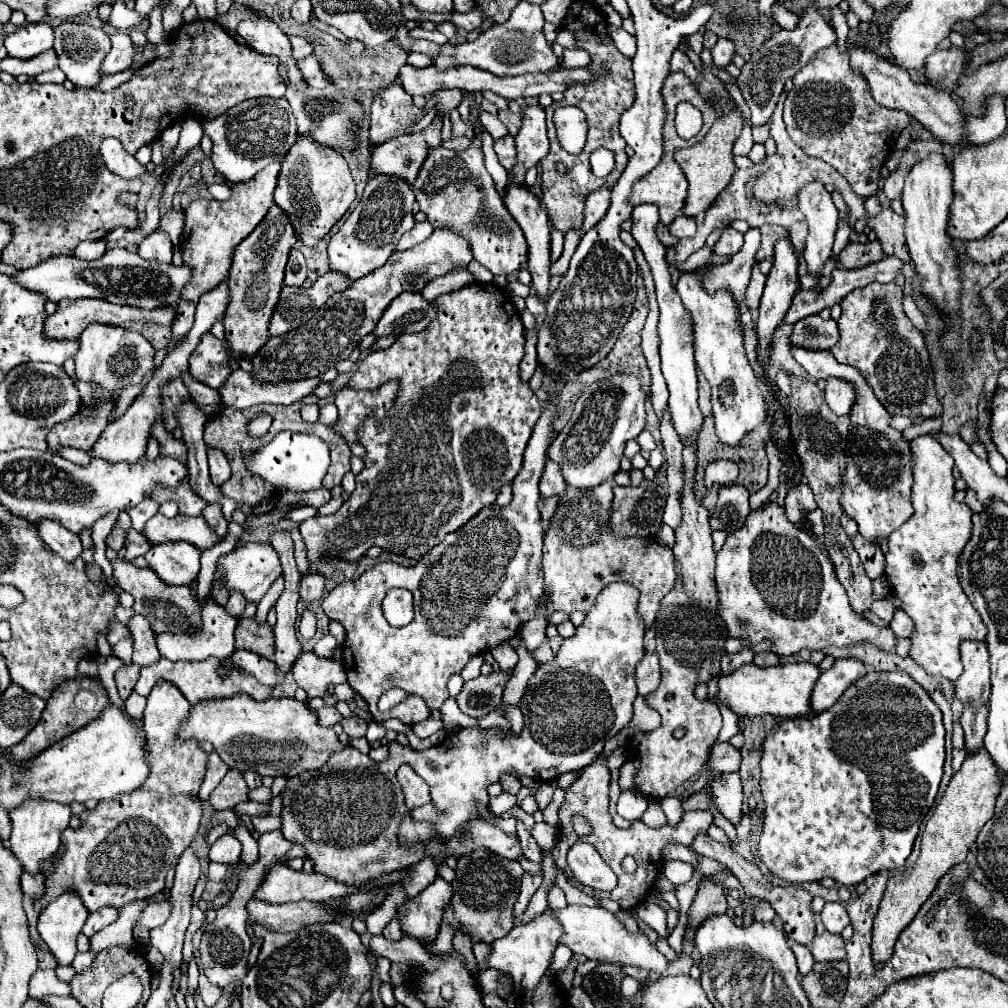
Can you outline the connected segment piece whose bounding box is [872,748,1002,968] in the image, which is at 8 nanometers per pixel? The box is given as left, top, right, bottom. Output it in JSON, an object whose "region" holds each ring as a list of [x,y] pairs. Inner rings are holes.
{"region":[[[984,748],[976,754],[968,754],[962,768],[952,776],[940,804],[934,808],[934,814],[926,822],[918,860],[914,862],[914,866],[908,866],[906,870],[894,874],[886,884],[886,892],[874,918],[872,930],[872,960],[878,968],[884,968],[884,964],[892,958],[898,936],[918,914],[924,900],[930,898],[930,894],[938,886],[938,880],[952,866],[966,860],[966,854],[976,842],[978,832],[994,816],[994,802],[1000,788],[1002,782],[1000,778],[996,778],[996,766],[992,766],[992,760],[988,758],[988,754],[984,754]]]}

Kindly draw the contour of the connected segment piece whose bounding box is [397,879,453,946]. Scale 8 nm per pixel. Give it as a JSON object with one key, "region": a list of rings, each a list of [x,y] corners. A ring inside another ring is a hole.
{"region":[[[444,879],[434,881],[418,896],[397,908],[400,928],[420,944],[432,944],[438,936],[442,914],[450,904],[453,890]]]}

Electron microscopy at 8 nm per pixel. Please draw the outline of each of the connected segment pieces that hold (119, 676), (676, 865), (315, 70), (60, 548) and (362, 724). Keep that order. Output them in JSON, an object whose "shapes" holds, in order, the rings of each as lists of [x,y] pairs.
{"shapes":[[[[128,664],[126,668],[120,668],[120,670],[114,674],[116,686],[118,686],[118,692],[120,692],[120,698],[122,698],[122,700],[126,700],[126,698],[130,696],[132,688],[134,688],[134,684],[136,684],[136,680],[138,680],[138,676],[140,676],[140,666],[138,666],[138,664]]],[[[666,860],[664,875],[674,885],[686,884],[694,876],[694,866],[688,862],[680,862],[680,860]]],[[[310,54],[306,58],[302,58],[298,62],[300,72],[304,74],[304,80],[310,84],[310,88],[326,88],[330,86],[330,78],[324,74],[324,70],[320,68],[320,60],[316,54]]],[[[44,520],[40,522],[40,526],[36,526],[40,532],[40,538],[56,552],[60,554],[64,560],[74,562],[80,554],[82,554],[82,542],[78,538],[78,534],[72,534],[68,530],[64,530],[60,524],[52,522],[52,520]]],[[[350,716],[350,718],[342,718],[342,722],[340,722],[340,726],[342,726],[342,730],[350,736],[350,738],[354,738],[354,736],[364,736],[366,734],[366,720],[362,720],[362,718],[358,718],[358,716]]]]}

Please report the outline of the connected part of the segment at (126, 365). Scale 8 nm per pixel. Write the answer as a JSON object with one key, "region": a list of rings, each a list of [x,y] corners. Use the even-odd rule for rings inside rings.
{"region":[[[92,322],[80,336],[80,352],[76,354],[76,374],[84,382],[122,392],[130,384],[138,384],[148,370],[154,370],[154,346],[142,334],[124,326]]]}

